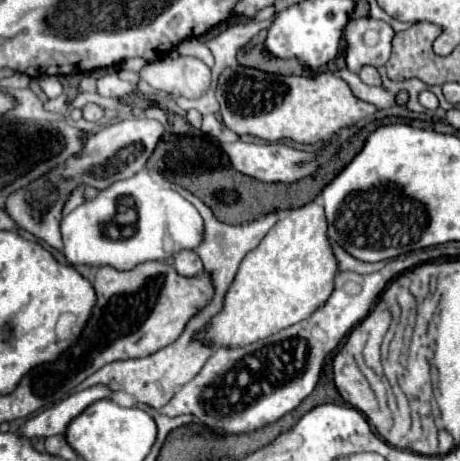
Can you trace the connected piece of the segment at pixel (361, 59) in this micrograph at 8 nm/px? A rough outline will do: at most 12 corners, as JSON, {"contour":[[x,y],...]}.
{"contour":[[384,20],[348,22],[346,64],[384,66],[394,28]]}

